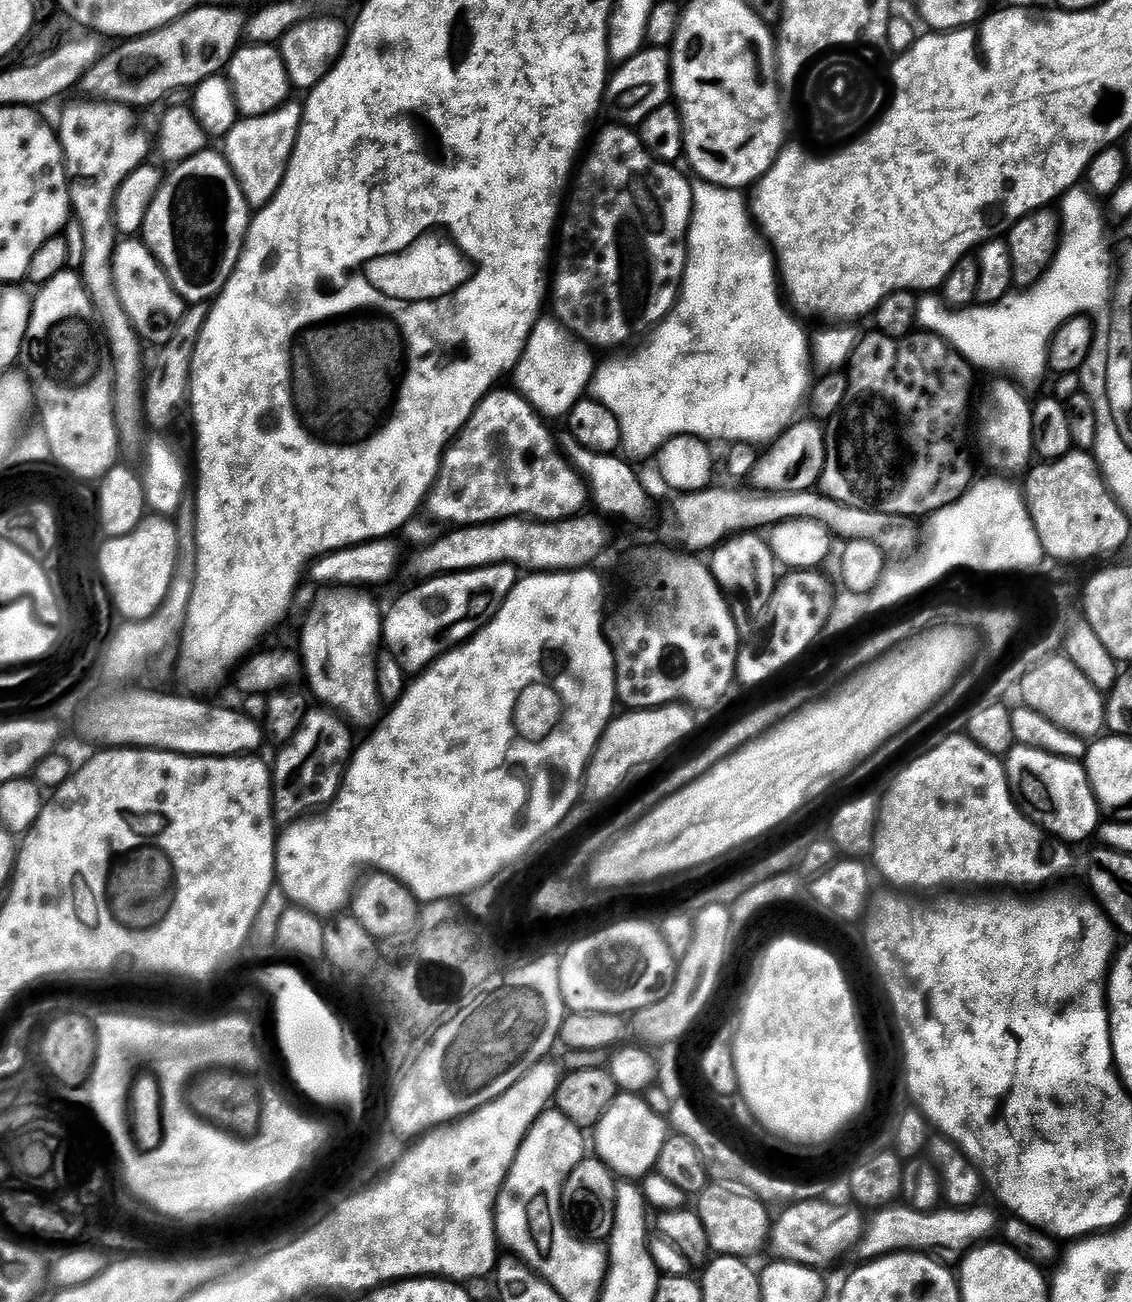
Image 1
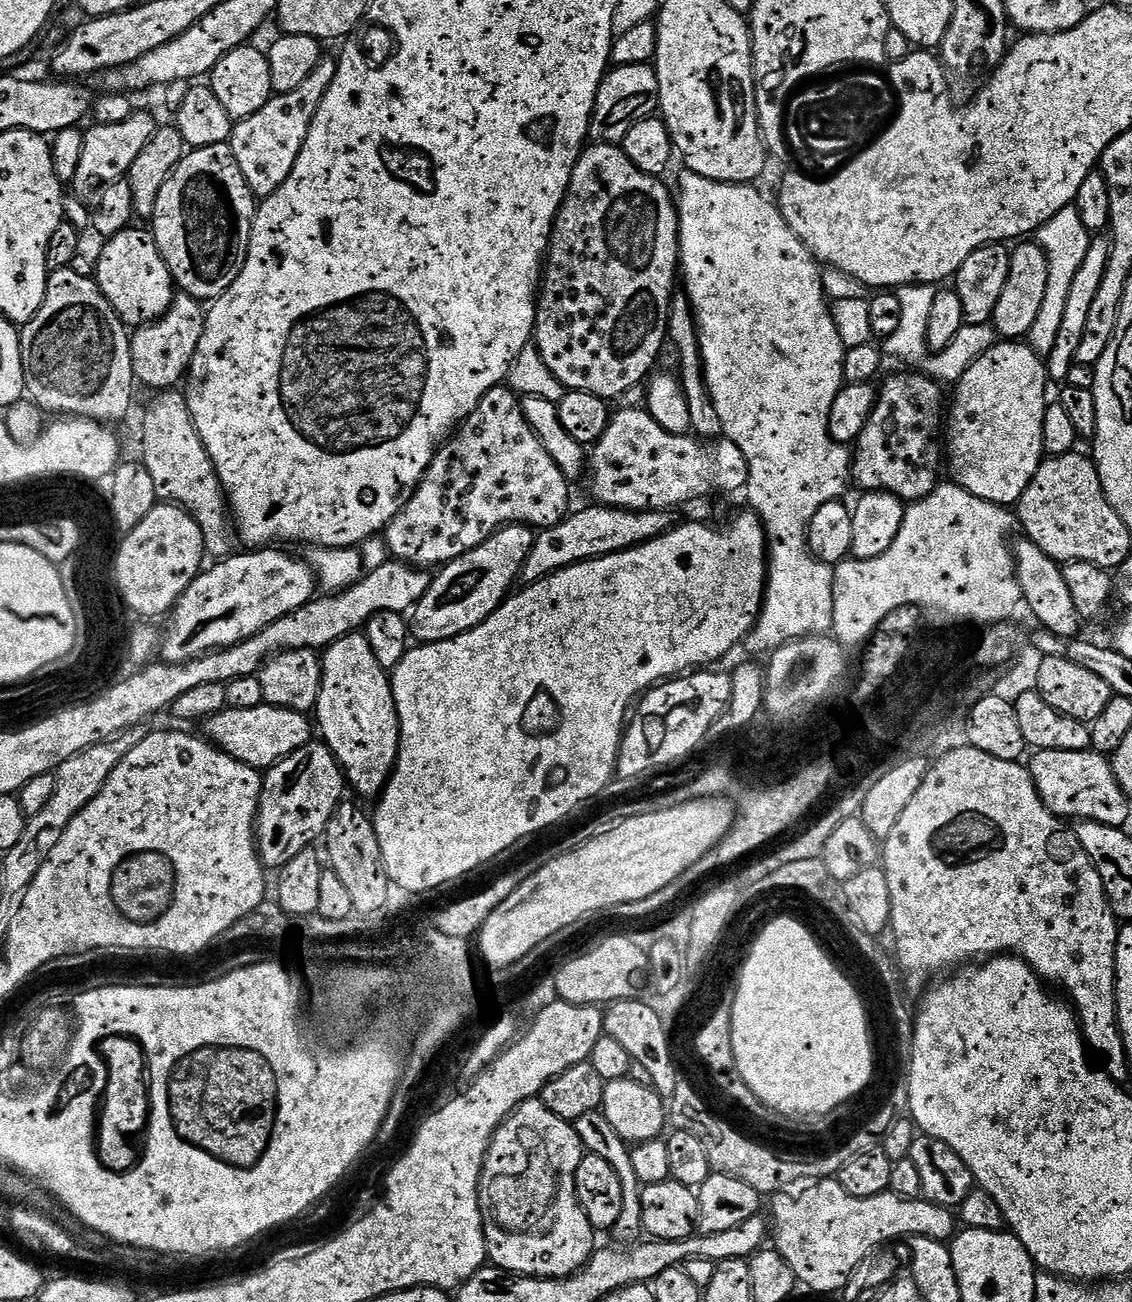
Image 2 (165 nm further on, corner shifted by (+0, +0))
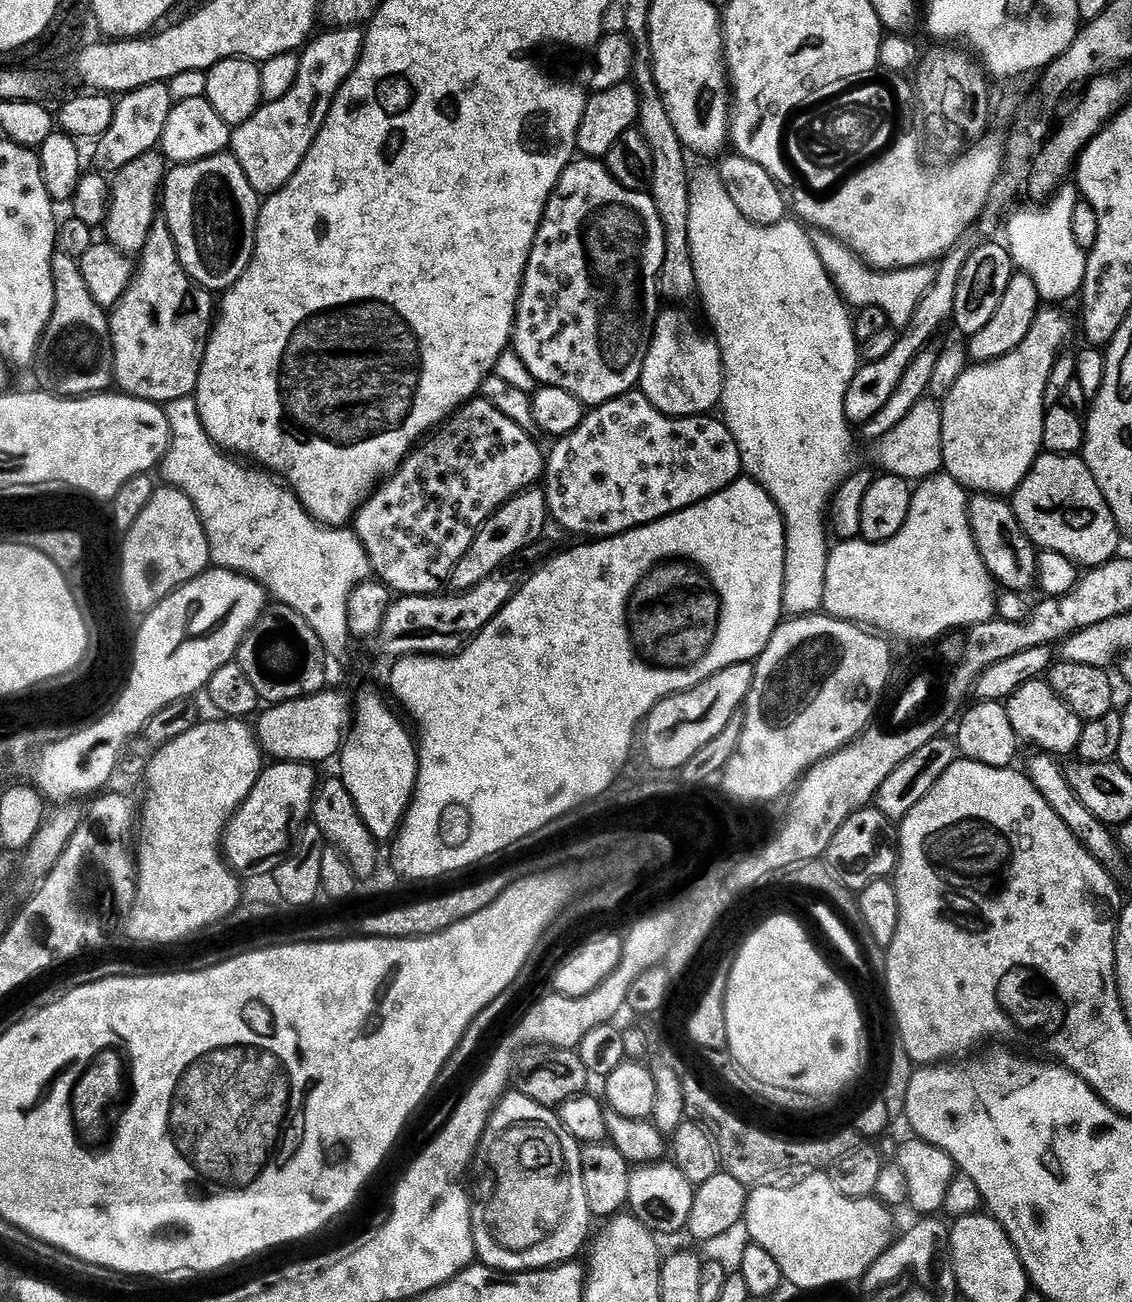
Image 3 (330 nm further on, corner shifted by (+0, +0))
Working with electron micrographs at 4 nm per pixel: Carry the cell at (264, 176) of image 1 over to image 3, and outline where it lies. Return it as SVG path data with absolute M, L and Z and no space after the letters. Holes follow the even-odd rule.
M336 26L332 32L309 39L299 53L297 77L292 88L278 102L261 103L257 112L245 124L235 125L231 133L231 155L236 157L242 174L261 194L271 194L283 188L302 166L310 146L326 122L326 114L338 90L350 78L364 49L364 32L356 26Z

